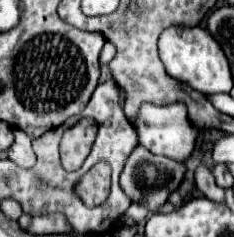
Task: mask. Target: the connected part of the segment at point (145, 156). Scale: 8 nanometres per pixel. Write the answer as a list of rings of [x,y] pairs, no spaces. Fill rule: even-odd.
[[[137,146],[125,162],[119,184],[121,184],[121,190],[131,198],[131,202],[147,206],[149,212],[157,212],[169,200],[169,194],[179,188],[179,184],[183,182],[185,172],[187,172],[185,164],[179,164],[179,162],[175,162],[171,158],[165,158],[165,156],[151,154],[149,150]]]

